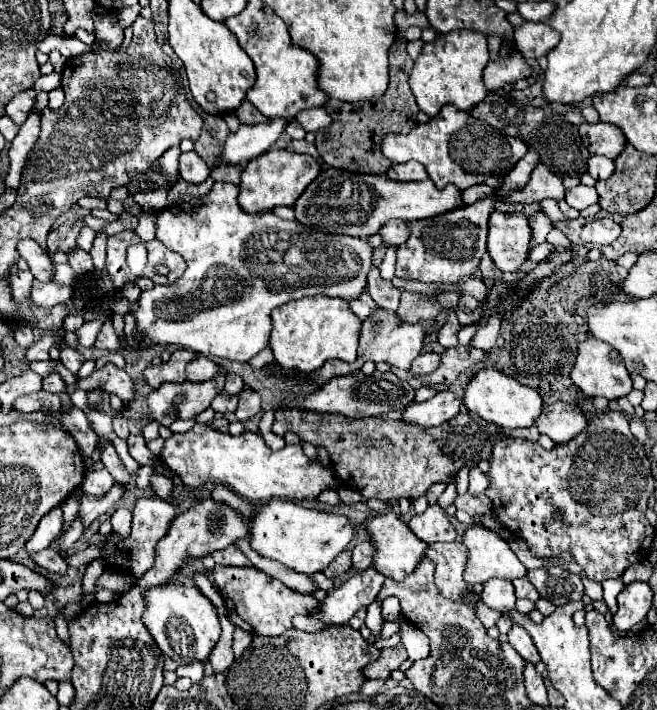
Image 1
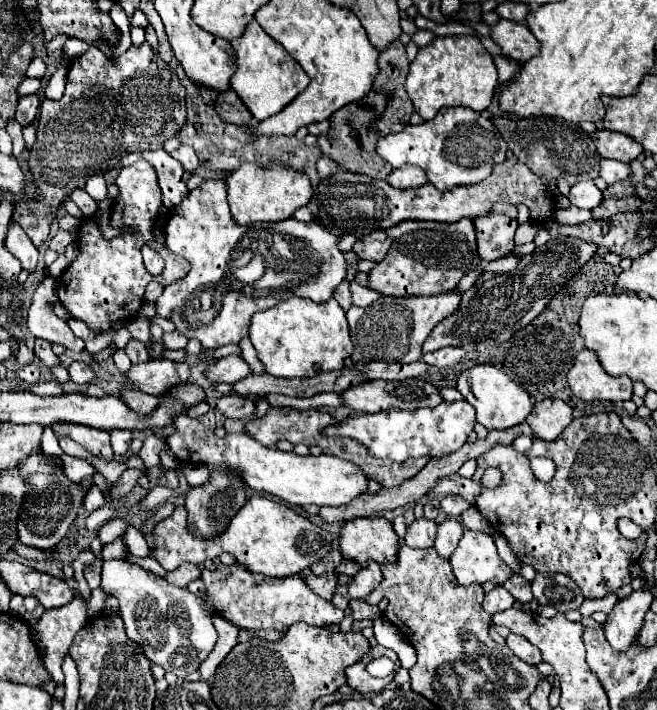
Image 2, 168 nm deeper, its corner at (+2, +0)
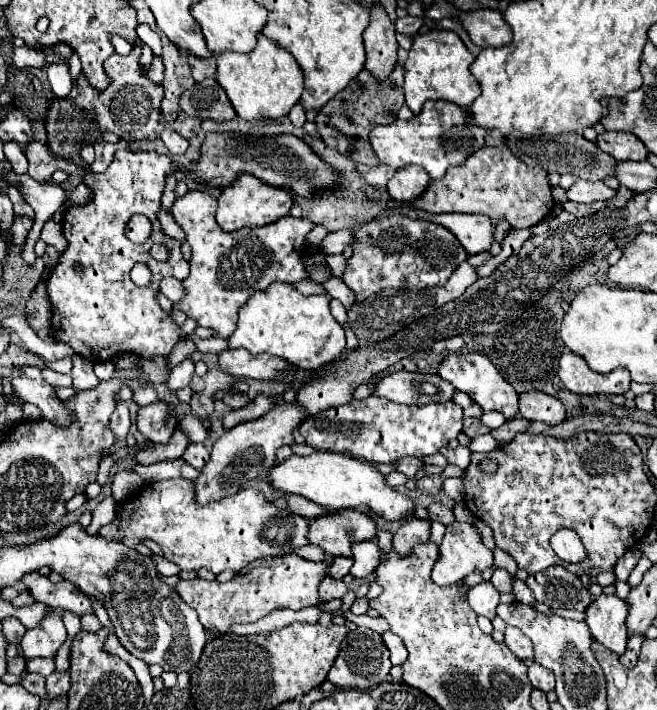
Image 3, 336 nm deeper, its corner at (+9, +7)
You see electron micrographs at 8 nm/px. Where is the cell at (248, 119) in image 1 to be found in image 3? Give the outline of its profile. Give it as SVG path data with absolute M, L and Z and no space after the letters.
M213 77L195 83L193 89L181 95L181 109L199 119L213 119L213 121L229 121L237 117L229 97L217 85Z

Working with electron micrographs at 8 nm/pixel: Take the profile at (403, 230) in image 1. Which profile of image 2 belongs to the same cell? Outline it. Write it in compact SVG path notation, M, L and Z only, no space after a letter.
M374 230L368 236L362 236L360 240L356 240L356 244L352 246L352 250L362 260L380 262L380 260L384 260L390 244L392 244L392 240L388 240L388 236L386 236L384 230Z

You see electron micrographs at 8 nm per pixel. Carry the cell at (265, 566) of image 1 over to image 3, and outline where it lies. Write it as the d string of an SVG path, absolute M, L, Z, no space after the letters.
M325 575L325 577L321 579L321 585L319 585L319 595L321 595L321 599L331 601L331 599L335 599L335 597L343 597L345 593L347 593L347 587L345 587L345 583L343 583L341 579L333 579L331 575Z

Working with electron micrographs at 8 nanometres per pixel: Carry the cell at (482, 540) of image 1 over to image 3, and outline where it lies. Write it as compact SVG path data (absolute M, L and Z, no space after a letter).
M461 521L447 525L431 579L437 585L453 585L469 573L485 569L493 569L493 553L483 545L477 527Z

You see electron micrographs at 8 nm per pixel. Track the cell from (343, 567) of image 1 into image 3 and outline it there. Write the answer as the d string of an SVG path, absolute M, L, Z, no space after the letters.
M305 545L301 549L295 549L295 553L299 557L303 557L303 559L307 559L307 561L325 561L327 559L325 551L321 547L317 547L317 545Z

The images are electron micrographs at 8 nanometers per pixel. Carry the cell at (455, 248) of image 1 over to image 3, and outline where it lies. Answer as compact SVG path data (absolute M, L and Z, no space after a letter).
M405 215L379 217L355 231L353 257L347 261L343 281L355 291L357 301L385 287L435 287L445 285L453 269L469 255L457 237L443 225Z

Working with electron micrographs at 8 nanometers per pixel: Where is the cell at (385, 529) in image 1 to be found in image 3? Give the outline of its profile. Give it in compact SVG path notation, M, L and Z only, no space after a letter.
M341 509L311 521L309 541L325 549L327 557L351 557L351 547L377 537L377 523L371 515L355 509Z

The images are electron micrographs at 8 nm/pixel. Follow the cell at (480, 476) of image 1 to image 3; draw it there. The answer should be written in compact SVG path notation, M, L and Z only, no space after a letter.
M457 447L457 449L441 449L441 453L445 455L445 459L451 463L451 465L457 465L461 469L467 469L469 465L469 457L471 457L471 451L467 447Z

